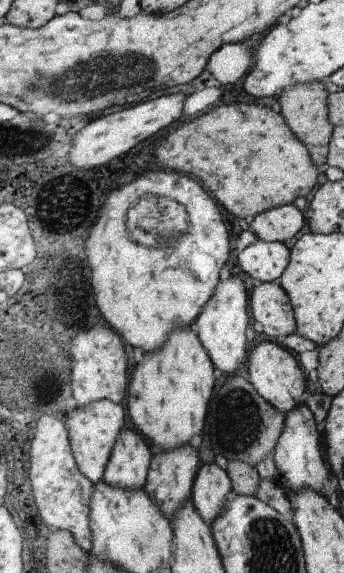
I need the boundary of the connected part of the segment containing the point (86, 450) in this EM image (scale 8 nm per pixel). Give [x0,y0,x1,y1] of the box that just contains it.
[67,399,126,484]

